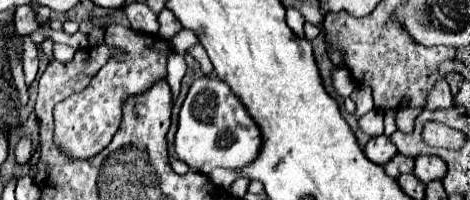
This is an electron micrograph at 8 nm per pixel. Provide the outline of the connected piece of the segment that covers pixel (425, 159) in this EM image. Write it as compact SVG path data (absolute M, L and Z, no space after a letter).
M418 156L414 166L414 176L422 180L422 184L428 184L430 180L444 178L446 176L446 164L438 156Z

